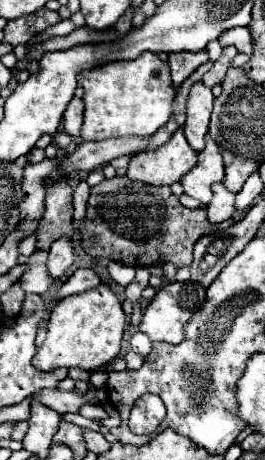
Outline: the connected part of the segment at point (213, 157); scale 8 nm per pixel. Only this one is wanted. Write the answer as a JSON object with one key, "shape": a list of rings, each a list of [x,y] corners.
{"shape":[[[206,135],[206,147],[198,153],[198,165],[188,171],[180,183],[184,187],[184,193],[198,199],[202,205],[208,205],[212,199],[212,183],[224,179],[224,163],[222,155],[218,151],[216,141]]]}

